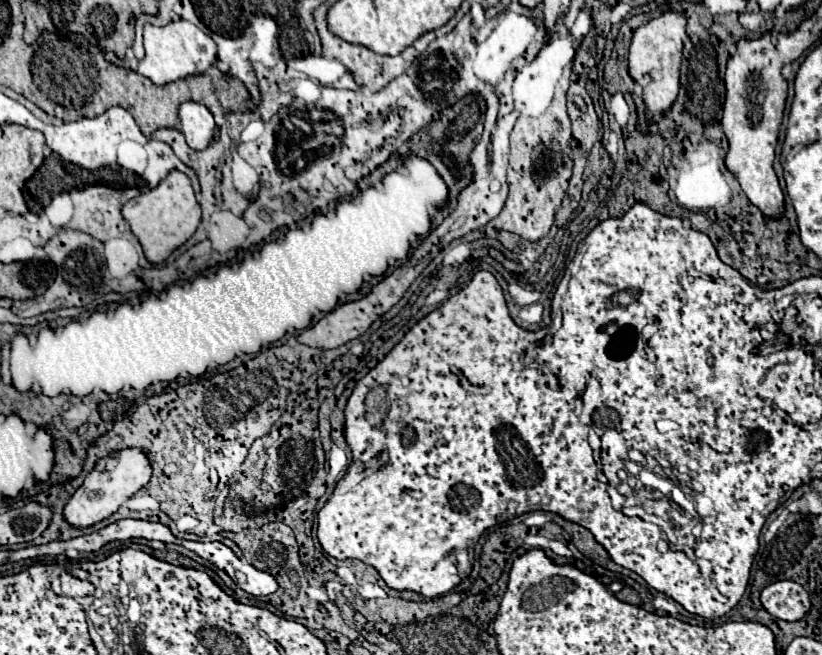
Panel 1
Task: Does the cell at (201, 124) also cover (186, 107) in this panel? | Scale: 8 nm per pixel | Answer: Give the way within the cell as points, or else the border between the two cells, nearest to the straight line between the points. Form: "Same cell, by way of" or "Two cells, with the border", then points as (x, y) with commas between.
Same cell, by way of (195, 115)

